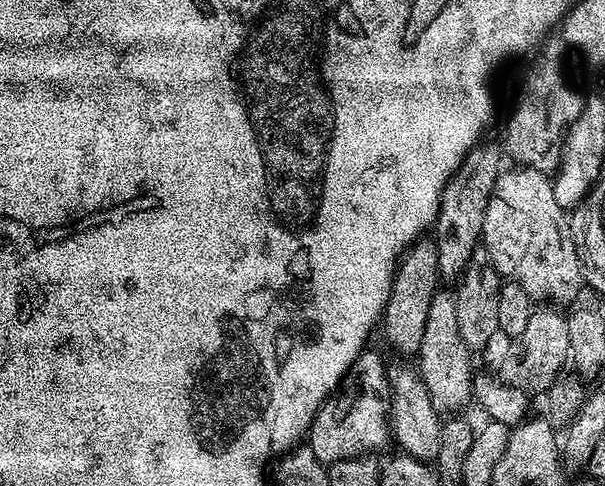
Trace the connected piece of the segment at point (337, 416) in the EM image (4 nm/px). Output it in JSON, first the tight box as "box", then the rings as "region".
{"box":[310,351,390,463],"region":[[[371,351],[360,354],[358,360],[349,369],[348,376],[344,378],[340,388],[324,402],[324,406],[316,412],[316,418],[312,421],[310,444],[314,455],[318,455],[320,461],[331,463],[340,461],[344,457],[368,455],[376,451],[372,449],[380,449],[387,441],[390,441],[389,377],[389,370],[384,370],[384,361],[378,354]]]}

